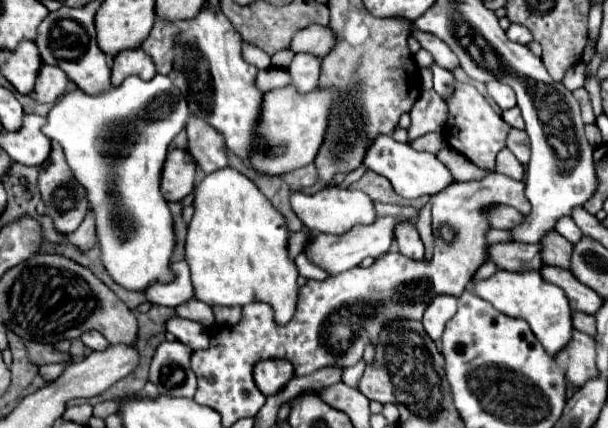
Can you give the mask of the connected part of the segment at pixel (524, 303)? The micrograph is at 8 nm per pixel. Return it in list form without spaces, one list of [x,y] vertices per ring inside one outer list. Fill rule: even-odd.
[[[497,271],[493,277],[477,281],[473,291],[477,297],[489,301],[497,311],[525,319],[549,355],[555,355],[569,343],[573,333],[569,301],[565,293],[557,285],[547,283],[539,271]]]

